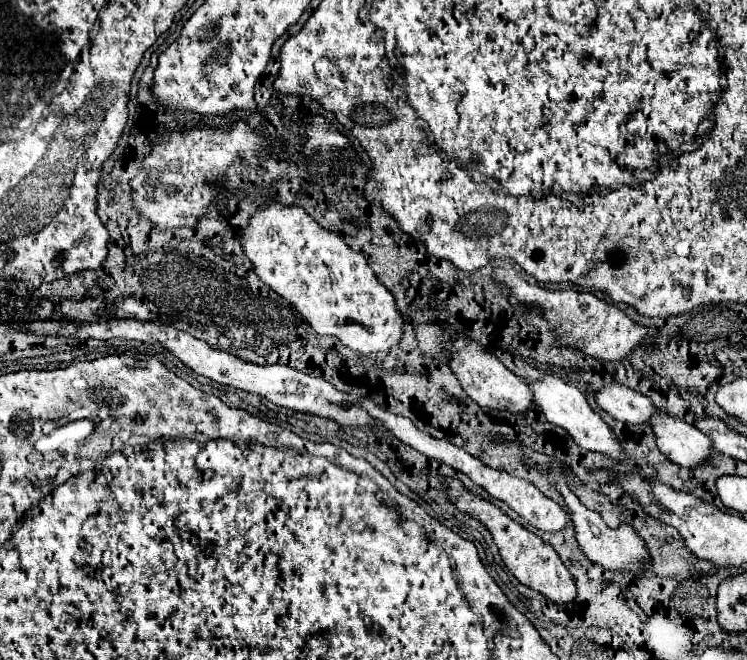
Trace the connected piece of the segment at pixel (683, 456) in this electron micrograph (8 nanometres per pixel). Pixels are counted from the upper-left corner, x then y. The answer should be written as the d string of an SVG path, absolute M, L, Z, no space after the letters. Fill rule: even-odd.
M655 409L649 425L655 433L659 451L677 465L695 467L713 453L711 439L707 435L703 435L695 425L689 425L661 409Z

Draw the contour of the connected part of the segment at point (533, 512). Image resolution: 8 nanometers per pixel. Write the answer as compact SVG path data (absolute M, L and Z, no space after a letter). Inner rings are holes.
M361 397L361 399L359 399L359 405L361 405L375 421L379 421L385 429L389 429L397 439L401 439L403 443L411 445L413 449L425 453L427 457L433 457L433 459L437 459L437 461L443 461L443 463L451 465L453 469L457 469L457 471L469 475L469 479L471 479L475 485L483 487L491 497L495 497L495 499L507 503L517 515L521 515L527 523L535 525L537 529L543 529L543 531L559 531L559 529L565 527L565 523L567 523L567 513L563 511L563 507L561 507L559 503L551 501L549 497L545 497L545 495L543 495L535 485L531 485L529 481L523 481L523 479L519 479L519 477L515 477L515 475L511 475L511 473L507 473L507 471L497 471L497 469L487 467L481 459L477 459L477 457L473 457L471 453L459 449L457 445L453 445L453 443L449 443L449 441L435 439L435 437L431 437L431 435L425 433L425 431L419 431L407 417L399 417L399 415L387 413L387 409L379 407L379 405L377 405L375 401L371 401L369 397Z

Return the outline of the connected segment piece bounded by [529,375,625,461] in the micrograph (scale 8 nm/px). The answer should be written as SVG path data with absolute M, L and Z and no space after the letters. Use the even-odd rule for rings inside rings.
M547 375L545 379L539 381L529 381L529 389L533 393L533 405L547 417L549 423L563 427L579 447L583 449L591 449L591 451L601 451L609 457L613 457L615 461L623 459L625 455L619 449L619 443L613 435L613 431L607 427L607 423L591 409L591 405L585 399L585 393L579 391L575 385L565 383L559 377Z

